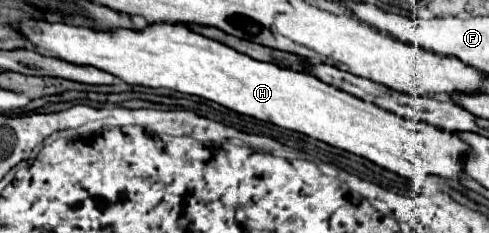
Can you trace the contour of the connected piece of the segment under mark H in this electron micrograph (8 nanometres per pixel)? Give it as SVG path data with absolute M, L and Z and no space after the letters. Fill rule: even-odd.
M25 20L21 22L19 32L27 40L35 42L37 48L43 48L71 64L95 66L125 80L127 84L171 88L183 94L201 96L237 114L301 132L309 138L327 142L329 146L367 158L373 164L409 180L417 180L421 174L457 180L463 176L463 160L471 156L471 146L451 132L437 130L435 126L419 120L401 118L325 84L311 74L253 60L247 54L189 30L187 26L153 24L143 30L95 32L65 24Z

